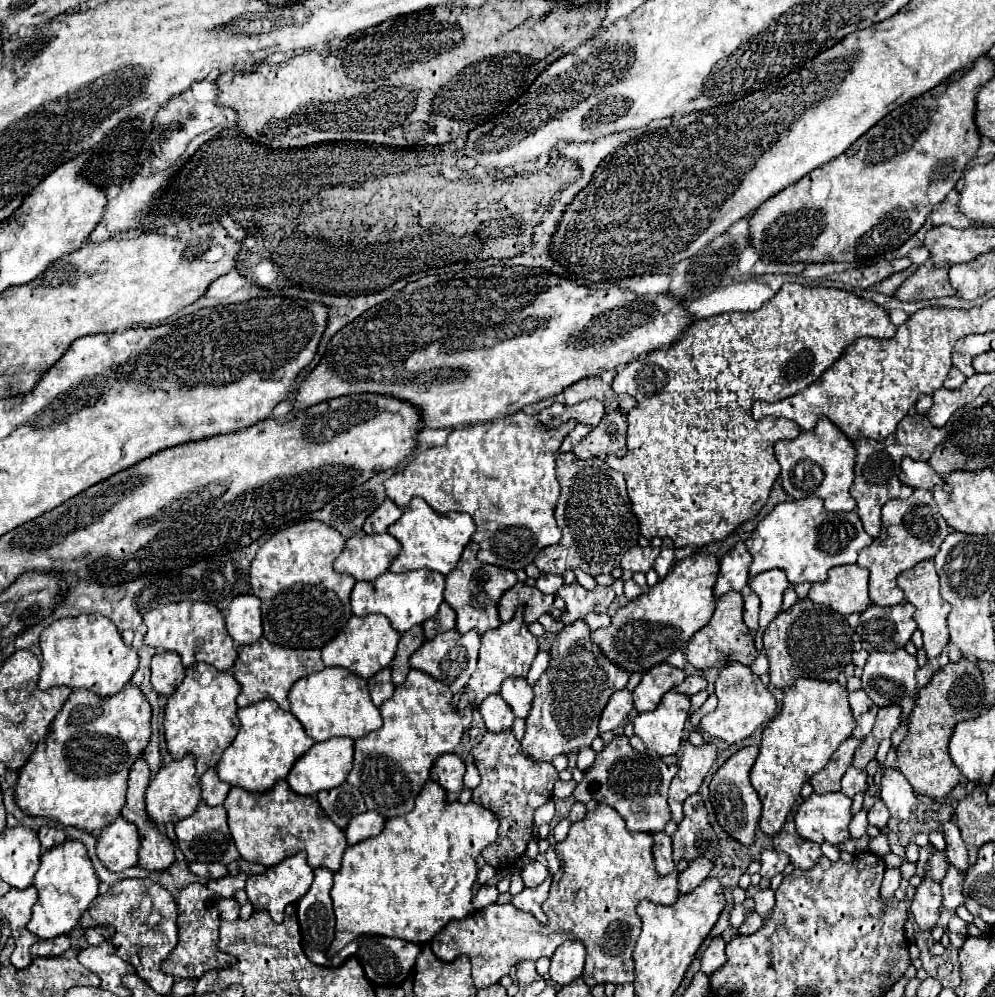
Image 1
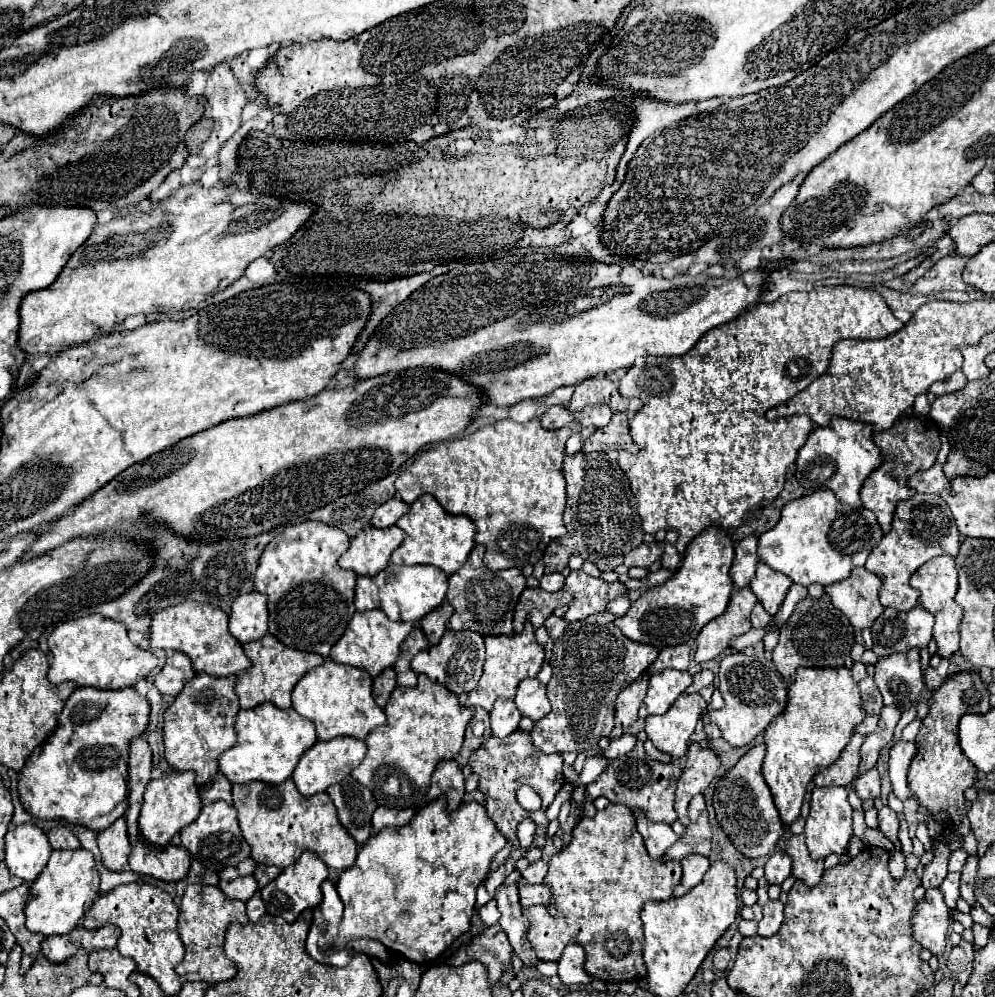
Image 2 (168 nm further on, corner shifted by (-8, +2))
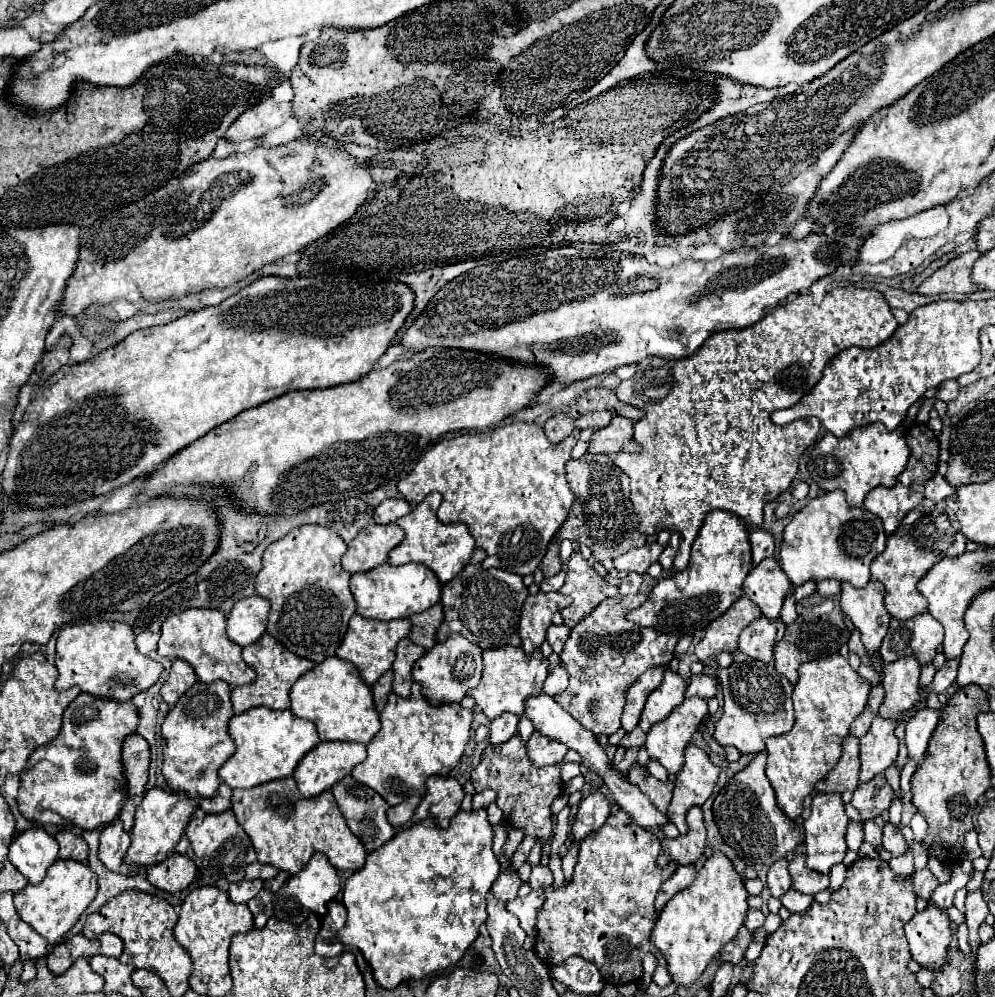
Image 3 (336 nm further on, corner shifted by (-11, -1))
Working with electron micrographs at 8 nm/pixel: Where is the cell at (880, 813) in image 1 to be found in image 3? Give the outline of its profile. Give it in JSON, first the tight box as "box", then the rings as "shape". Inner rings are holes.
{"box":[882,823,906,857],"shape":[[[886,823],[884,829],[882,829],[882,845],[884,849],[892,855],[892,857],[898,857],[898,855],[904,855],[906,853],[906,841],[904,841],[904,835],[900,833],[900,829],[892,823]]]}

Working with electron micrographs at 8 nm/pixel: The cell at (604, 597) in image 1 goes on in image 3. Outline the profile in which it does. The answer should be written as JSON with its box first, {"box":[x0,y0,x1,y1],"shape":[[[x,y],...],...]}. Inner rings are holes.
{"box":[560,553,618,629],"shape":[[[572,553],[566,573],[566,583],[560,593],[572,597],[572,605],[562,609],[564,623],[572,629],[578,625],[590,611],[594,611],[604,599],[618,594],[618,588],[612,587],[586,563],[580,553]]]}

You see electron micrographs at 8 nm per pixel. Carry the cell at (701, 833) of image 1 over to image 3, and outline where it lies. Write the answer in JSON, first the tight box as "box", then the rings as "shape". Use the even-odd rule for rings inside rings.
{"box":[658,807,706,867],"shape":[[[692,807],[686,815],[688,821],[688,833],[680,835],[678,839],[672,839],[670,843],[662,843],[662,851],[658,857],[658,865],[664,867],[672,861],[678,861],[680,865],[696,863],[704,853],[706,843],[706,827],[704,827],[704,813],[700,807]]]}

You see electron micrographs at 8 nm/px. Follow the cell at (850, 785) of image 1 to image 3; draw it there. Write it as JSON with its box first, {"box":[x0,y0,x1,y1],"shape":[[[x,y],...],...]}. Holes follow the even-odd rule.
{"box":[852,775,892,821],"shape":[[[876,775],[872,781],[860,783],[852,797],[852,805],[860,811],[862,821],[880,815],[884,809],[890,807],[890,801],[892,801],[892,789],[884,775]]]}

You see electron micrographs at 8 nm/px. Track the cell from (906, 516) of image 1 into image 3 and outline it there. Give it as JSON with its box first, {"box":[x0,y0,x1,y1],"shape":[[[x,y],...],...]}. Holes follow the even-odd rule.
{"box":[872,499,966,619],"shape":[[[924,499],[912,509],[900,523],[900,527],[888,537],[884,553],[872,561],[872,581],[882,581],[886,587],[886,609],[896,619],[912,619],[926,611],[926,597],[916,589],[922,575],[940,559],[956,557],[966,551],[966,539],[960,533],[956,515],[946,503],[934,503]]]}

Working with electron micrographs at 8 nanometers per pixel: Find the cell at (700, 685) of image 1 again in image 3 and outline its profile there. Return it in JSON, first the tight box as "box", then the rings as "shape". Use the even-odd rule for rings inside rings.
{"box":[686,673,716,697],"shape":[[[700,673],[700,675],[692,675],[688,687],[686,687],[686,697],[714,697],[716,695],[716,683],[712,677]]]}

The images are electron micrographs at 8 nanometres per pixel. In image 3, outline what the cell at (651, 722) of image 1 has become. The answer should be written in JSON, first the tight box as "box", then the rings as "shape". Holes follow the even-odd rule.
{"box":[646,699,708,775],"shape":[[[684,699],[664,721],[650,727],[646,739],[648,755],[658,759],[670,775],[676,775],[684,765],[686,745],[706,715],[708,705],[704,699]]]}

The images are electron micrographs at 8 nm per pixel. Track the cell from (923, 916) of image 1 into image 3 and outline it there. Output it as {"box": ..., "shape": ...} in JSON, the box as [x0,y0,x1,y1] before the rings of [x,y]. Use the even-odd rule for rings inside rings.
{"box":[906,901,952,969],"shape":[[[928,901],[928,907],[916,911],[916,915],[906,923],[906,939],[914,961],[926,969],[940,969],[946,963],[948,945],[952,941],[948,913]]]}

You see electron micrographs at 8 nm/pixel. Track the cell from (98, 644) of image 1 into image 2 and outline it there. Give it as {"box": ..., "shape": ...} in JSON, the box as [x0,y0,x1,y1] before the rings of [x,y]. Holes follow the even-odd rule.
{"box":[49,614,157,690],"shape":[[[89,614],[57,626],[49,636],[49,650],[53,655],[49,668],[49,682],[77,682],[77,686],[93,686],[103,690],[119,690],[135,686],[141,678],[157,666],[157,658],[131,644],[127,628],[121,622],[101,614]]]}

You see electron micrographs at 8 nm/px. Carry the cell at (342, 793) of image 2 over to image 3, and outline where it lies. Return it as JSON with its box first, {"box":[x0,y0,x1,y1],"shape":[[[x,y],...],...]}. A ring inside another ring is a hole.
{"box":[330,775,394,853],"shape":[[[348,775],[342,781],[338,781],[336,785],[332,785],[330,791],[336,797],[340,811],[344,813],[344,819],[346,819],[350,831],[362,841],[362,845],[366,847],[368,853],[378,849],[380,845],[384,845],[394,835],[394,827],[388,825],[388,821],[386,821],[386,809],[390,805],[378,793],[374,793],[374,789],[366,787],[364,783],[356,781],[352,775]]]}

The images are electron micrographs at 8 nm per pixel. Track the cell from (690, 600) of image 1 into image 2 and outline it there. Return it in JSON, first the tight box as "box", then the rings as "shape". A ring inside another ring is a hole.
{"box":[615,526,735,648],"shape":[[[709,526],[685,550],[685,558],[673,578],[665,584],[649,588],[639,600],[635,600],[629,612],[615,620],[621,632],[635,640],[657,648],[689,644],[697,638],[701,628],[725,612],[727,602],[735,590],[733,580],[729,580],[729,566],[733,564],[733,542],[729,534],[719,526]]]}

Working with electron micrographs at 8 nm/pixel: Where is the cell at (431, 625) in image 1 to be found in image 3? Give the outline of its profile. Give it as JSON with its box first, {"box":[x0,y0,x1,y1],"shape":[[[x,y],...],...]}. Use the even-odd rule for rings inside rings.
{"box":[410,605,444,649],"shape":[[[434,605],[426,609],[424,613],[412,615],[412,629],[410,629],[410,639],[416,645],[422,645],[424,649],[432,649],[436,645],[436,631],[444,621],[444,609],[442,605]]]}

